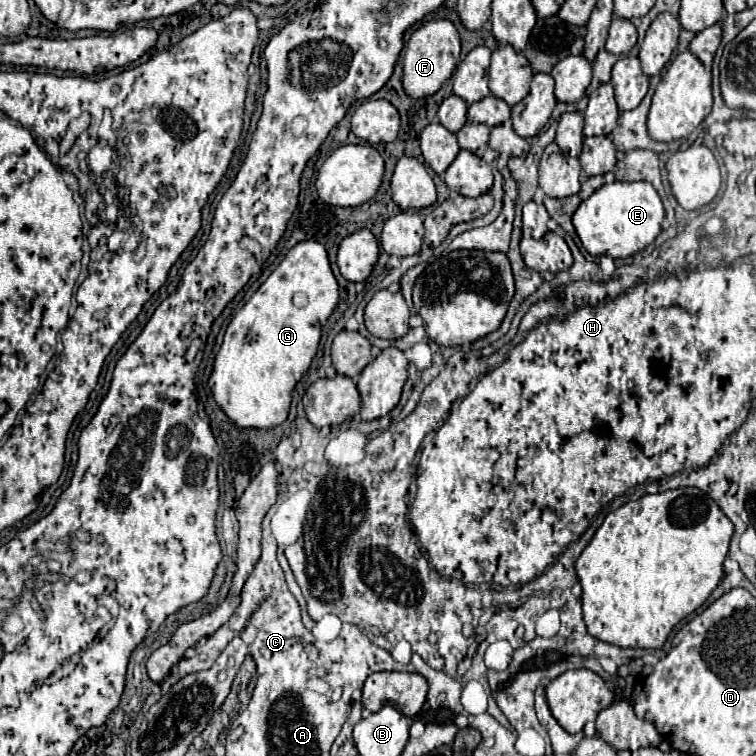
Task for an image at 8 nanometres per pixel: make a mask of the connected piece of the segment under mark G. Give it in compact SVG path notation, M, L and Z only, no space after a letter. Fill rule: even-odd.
M301 241L237 311L209 377L213 399L237 427L271 429L287 419L293 387L307 373L319 347L319 319L329 319L337 303L339 287L325 247Z

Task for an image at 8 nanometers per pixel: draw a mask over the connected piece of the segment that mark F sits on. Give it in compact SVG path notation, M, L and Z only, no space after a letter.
M435 19L435 21L421 25L419 29L415 29L407 41L405 57L403 57L403 89L405 89L405 93L413 99L421 99L421 97L427 97L427 95L433 95L435 91L439 91L441 85L451 77L453 69L457 67L459 53L461 53L459 33L451 21Z

